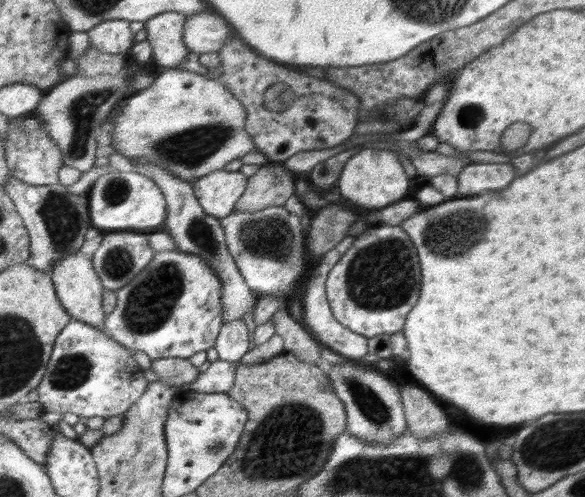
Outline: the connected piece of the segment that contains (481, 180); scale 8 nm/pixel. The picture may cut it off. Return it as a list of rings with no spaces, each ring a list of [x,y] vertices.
[[[478,162],[462,169],[456,178],[458,178],[456,197],[475,196],[484,192],[506,189],[516,179],[516,171],[510,163]]]

